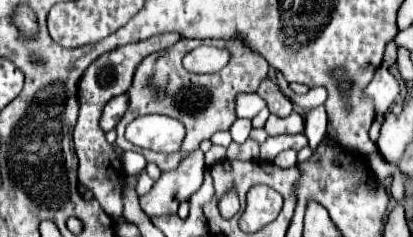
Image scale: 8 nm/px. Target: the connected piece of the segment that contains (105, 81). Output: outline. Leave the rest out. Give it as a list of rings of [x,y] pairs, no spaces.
[[[167,33],[167,35],[151,37],[147,41],[123,45],[121,49],[115,49],[111,53],[105,53],[99,59],[95,59],[95,63],[91,63],[87,67],[87,71],[83,73],[83,77],[79,81],[79,107],[81,109],[79,109],[79,121],[73,131],[75,153],[79,157],[79,181],[85,185],[85,189],[89,189],[93,193],[93,197],[99,201],[103,211],[115,221],[123,217],[123,185],[125,185],[127,175],[121,169],[121,159],[119,159],[115,147],[105,141],[105,133],[99,127],[99,117],[103,113],[103,105],[111,97],[117,97],[121,93],[127,93],[127,89],[131,89],[135,69],[139,67],[139,61],[143,61],[143,57],[147,57],[155,51],[169,49],[177,41],[179,41],[179,35]]]

